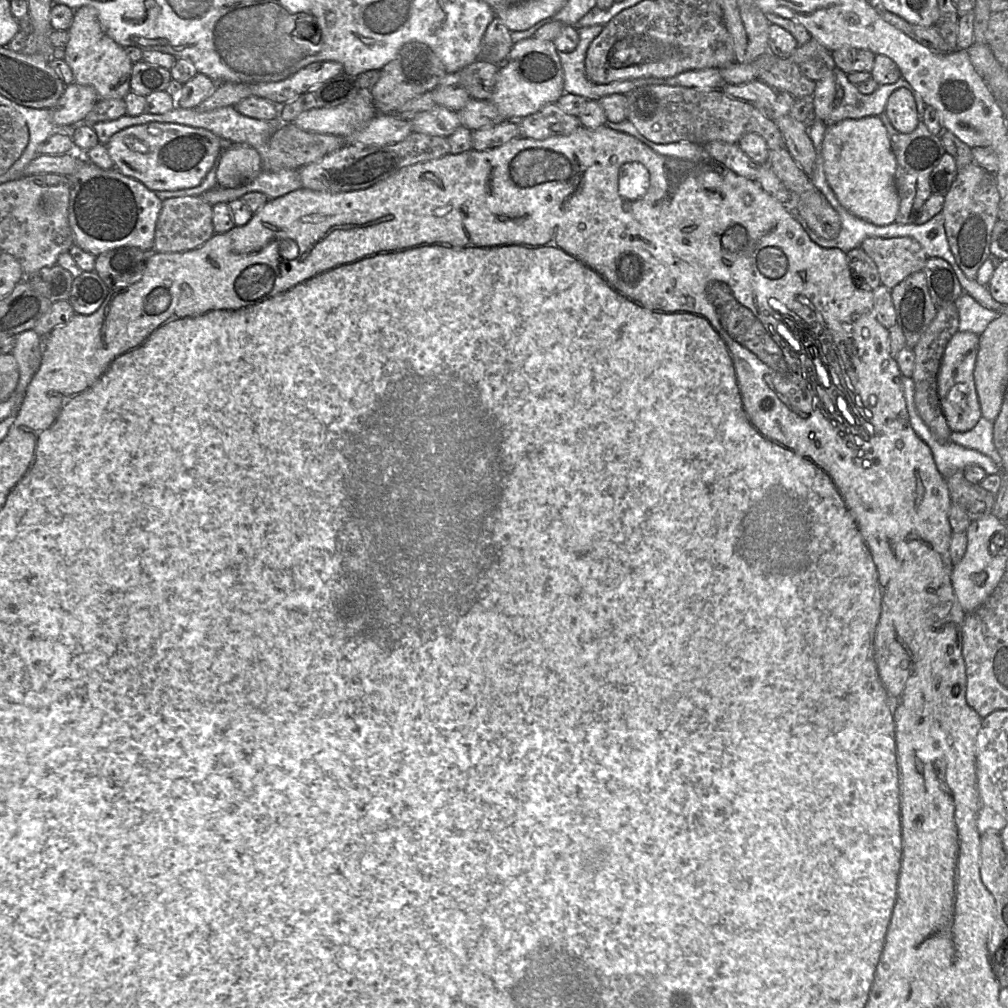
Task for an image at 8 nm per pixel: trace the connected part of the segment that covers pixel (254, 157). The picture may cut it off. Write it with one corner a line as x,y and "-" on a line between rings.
247,145
226,149
217,169
217,182
223,188
238,188
252,181
262,171
259,152

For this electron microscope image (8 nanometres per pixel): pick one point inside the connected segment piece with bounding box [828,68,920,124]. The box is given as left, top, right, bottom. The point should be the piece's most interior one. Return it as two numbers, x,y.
854,104

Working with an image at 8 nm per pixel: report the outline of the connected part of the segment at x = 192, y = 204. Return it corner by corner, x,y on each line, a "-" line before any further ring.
200,195
167,198
156,222
153,252
183,252
203,245
215,233
212,217
212,206

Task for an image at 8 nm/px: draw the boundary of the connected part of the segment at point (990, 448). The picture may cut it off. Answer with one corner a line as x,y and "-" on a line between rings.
982,416
971,430
966,432
953,431
950,435
950,442
990,457
1001,468
1002,459
994,445
993,432
994,422

